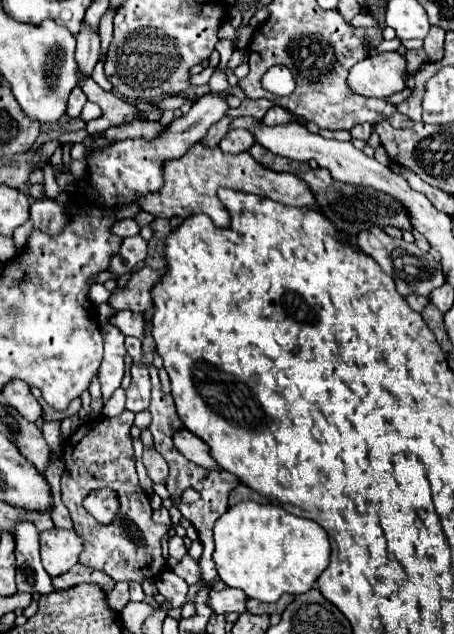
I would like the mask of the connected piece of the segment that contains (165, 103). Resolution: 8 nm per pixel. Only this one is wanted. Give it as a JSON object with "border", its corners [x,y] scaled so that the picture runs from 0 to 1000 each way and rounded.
{"border":[[[388,150],[388,151],[372,151],[370,155],[363,155],[361,158],[355,158],[350,161],[337,161],[337,164],[350,167],[355,172],[366,175],[366,174],[394,172],[410,161],[427,162],[430,159],[432,158],[419,158],[399,150]]]}

